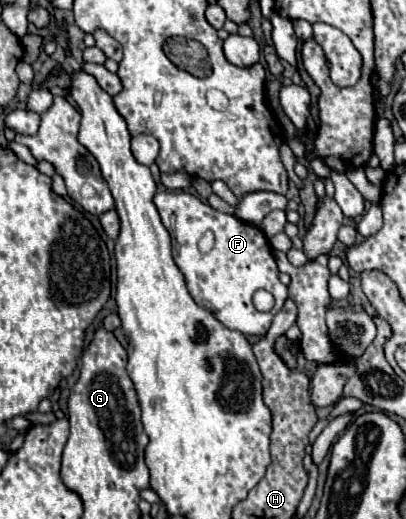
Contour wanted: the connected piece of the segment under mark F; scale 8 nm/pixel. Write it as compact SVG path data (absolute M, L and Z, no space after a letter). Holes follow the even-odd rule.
M160 191L154 195L154 205L158 207L162 223L176 241L176 265L184 273L192 299L200 307L208 309L228 329L236 329L244 335L266 335L272 325L272 317L282 309L288 297L288 287L278 279L280 271L268 237L256 225L242 223L232 215L212 209L190 191ZM204 235L210 239L210 247L200 251L200 239ZM258 289L264 289L274 297L274 307L266 313L254 307L252 297Z

